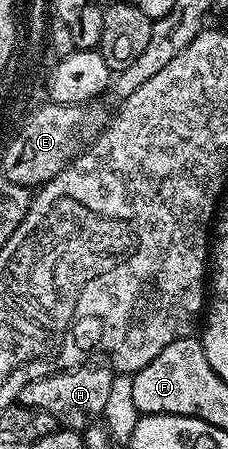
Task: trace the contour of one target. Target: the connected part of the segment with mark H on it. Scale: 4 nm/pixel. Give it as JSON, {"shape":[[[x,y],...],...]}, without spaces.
{"shape":[[[86,363],[78,369],[69,369],[66,373],[53,373],[49,377],[35,379],[19,391],[17,401],[39,411],[47,411],[47,415],[57,420],[58,426],[83,431],[90,423],[100,422],[104,418],[115,376],[114,370],[108,364],[93,364],[97,363]]]}

